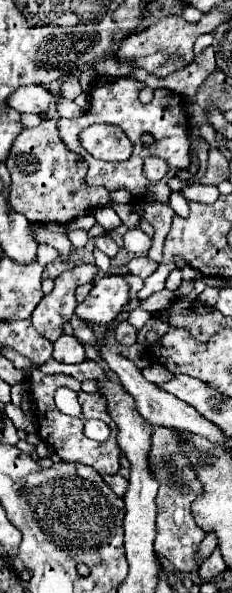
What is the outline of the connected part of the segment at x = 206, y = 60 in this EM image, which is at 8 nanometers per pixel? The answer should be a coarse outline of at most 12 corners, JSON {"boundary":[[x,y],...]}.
{"boundary":[[212,47],[166,79],[134,69],[128,77],[146,83],[139,99],[152,101],[158,88],[192,97],[200,83],[216,71]]}

